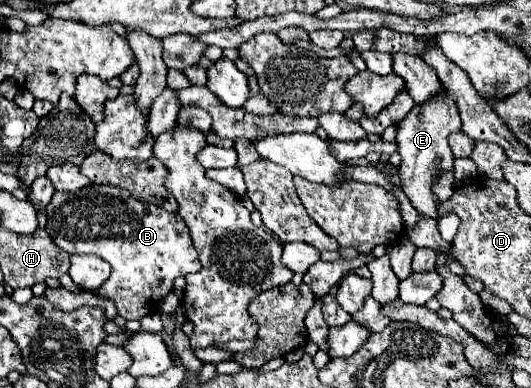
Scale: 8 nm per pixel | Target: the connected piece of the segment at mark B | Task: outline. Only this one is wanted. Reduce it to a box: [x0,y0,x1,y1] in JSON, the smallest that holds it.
[46,185,200,319]

